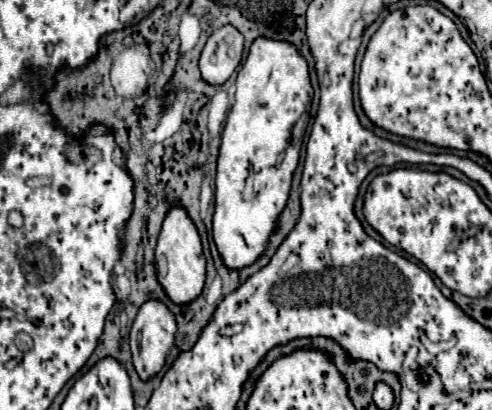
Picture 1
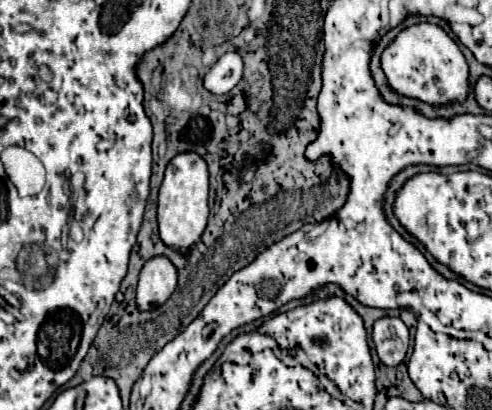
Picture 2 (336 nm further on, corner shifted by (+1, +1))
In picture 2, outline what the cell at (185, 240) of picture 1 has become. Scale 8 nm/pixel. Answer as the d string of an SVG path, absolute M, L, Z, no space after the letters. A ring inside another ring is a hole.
M193 152L177 154L165 170L165 178L159 188L159 200L157 200L159 236L165 246L173 246L183 256L187 256L191 248L201 240L201 234L205 232L209 218L207 194L209 194L209 172L205 160L195 156Z

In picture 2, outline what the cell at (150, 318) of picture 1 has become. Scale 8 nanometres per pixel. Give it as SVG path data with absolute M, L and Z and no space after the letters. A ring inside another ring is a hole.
M155 256L155 260L147 260L139 274L137 284L137 308L147 312L155 306L165 304L177 288L177 272L175 266L165 256Z

